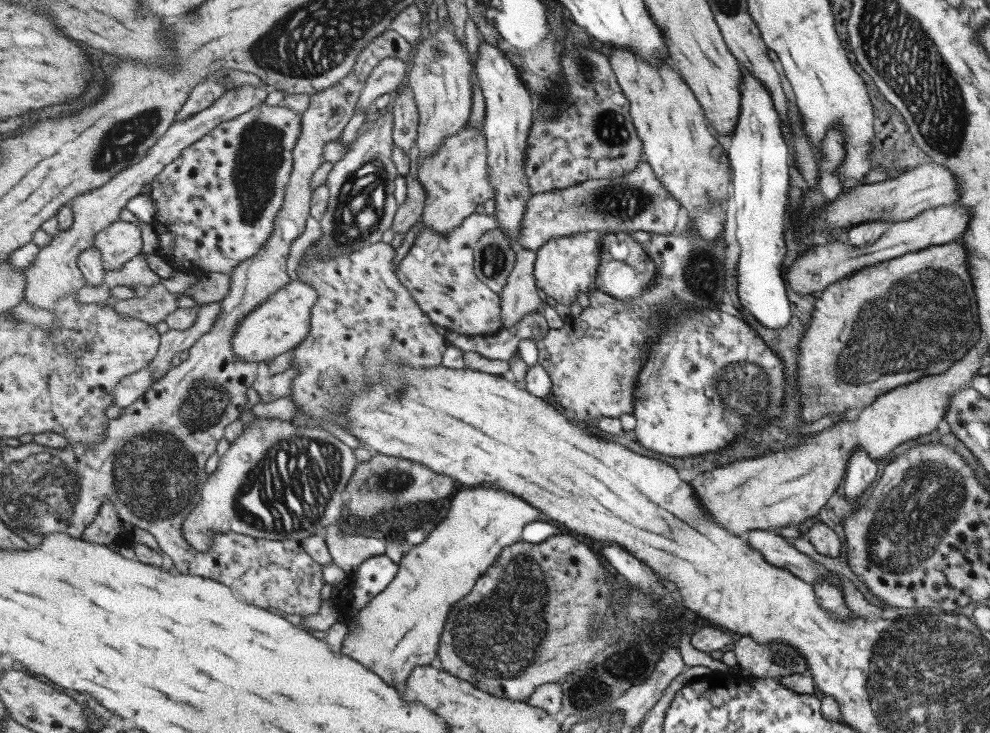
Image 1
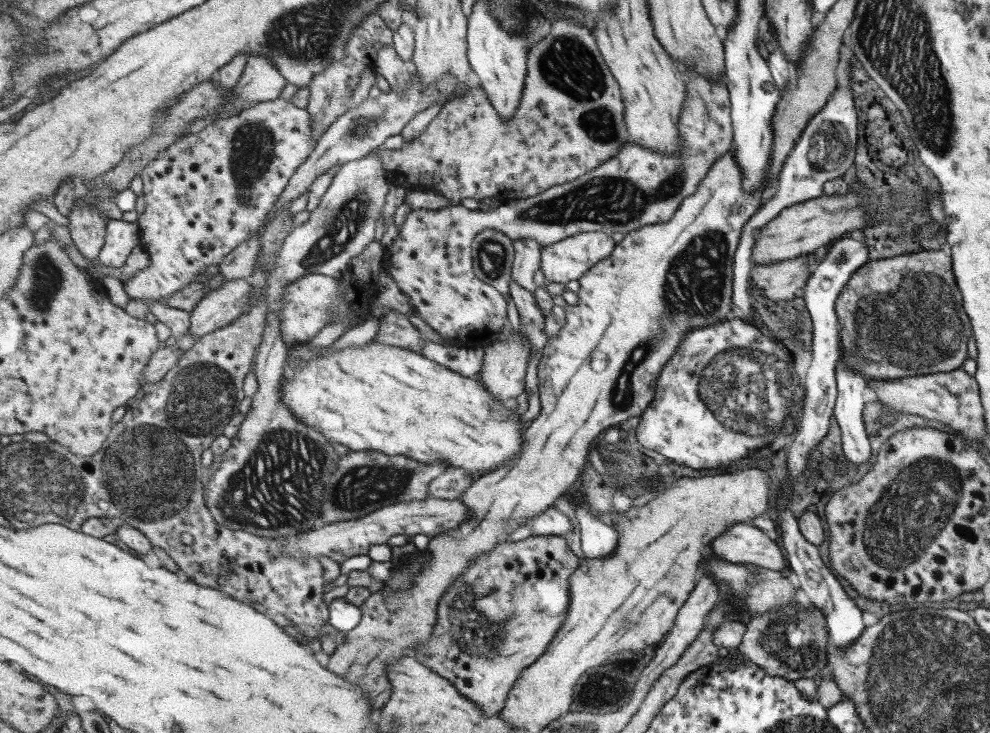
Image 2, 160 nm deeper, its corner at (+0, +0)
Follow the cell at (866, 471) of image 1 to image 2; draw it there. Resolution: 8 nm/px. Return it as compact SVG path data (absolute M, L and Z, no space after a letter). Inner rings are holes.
M841 355L838 356L835 363L834 379L836 382L836 399L834 400L832 415L840 428L840 447L844 457L857 467L859 464L865 464L867 458L870 457L869 441L861 420L861 410L864 406L861 391L865 388L866 383L864 378L853 370L852 366L846 365Z

